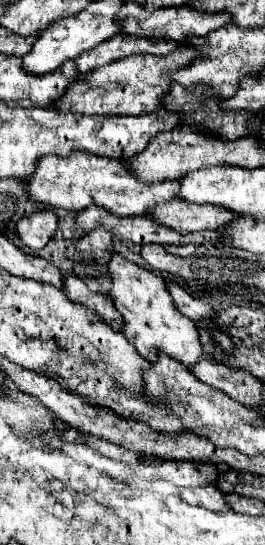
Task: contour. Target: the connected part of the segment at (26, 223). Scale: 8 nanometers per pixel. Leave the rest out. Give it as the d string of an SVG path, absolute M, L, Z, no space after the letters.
M51 209L35 211L17 221L17 233L31 251L43 249L57 231L57 215Z

